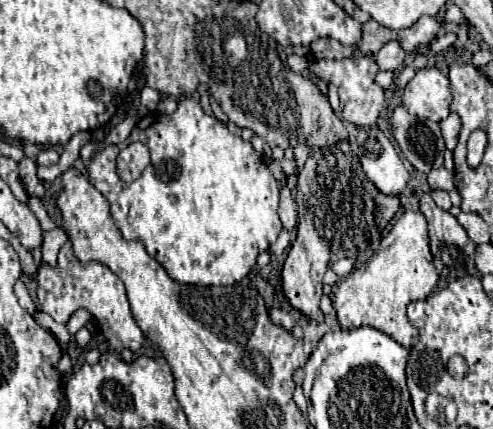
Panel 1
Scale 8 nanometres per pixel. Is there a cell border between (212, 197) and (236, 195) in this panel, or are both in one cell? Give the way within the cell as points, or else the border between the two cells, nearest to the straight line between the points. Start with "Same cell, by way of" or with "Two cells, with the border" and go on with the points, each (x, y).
Same cell, by way of (224, 198)

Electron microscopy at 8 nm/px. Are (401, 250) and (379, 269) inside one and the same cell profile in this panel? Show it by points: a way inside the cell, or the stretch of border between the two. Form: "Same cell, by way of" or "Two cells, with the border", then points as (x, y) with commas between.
Same cell, by way of (395, 266)

